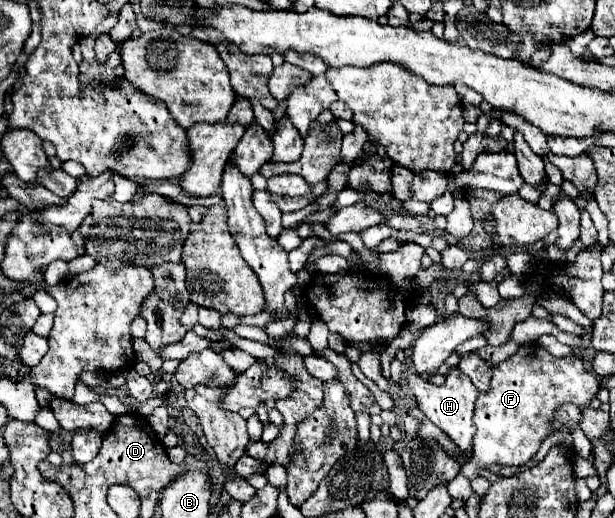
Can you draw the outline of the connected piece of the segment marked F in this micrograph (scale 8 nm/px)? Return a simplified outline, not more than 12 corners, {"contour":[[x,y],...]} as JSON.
{"contour":[[540,344],[498,364],[460,472],[524,466],[560,404],[598,392],[584,362]]}

